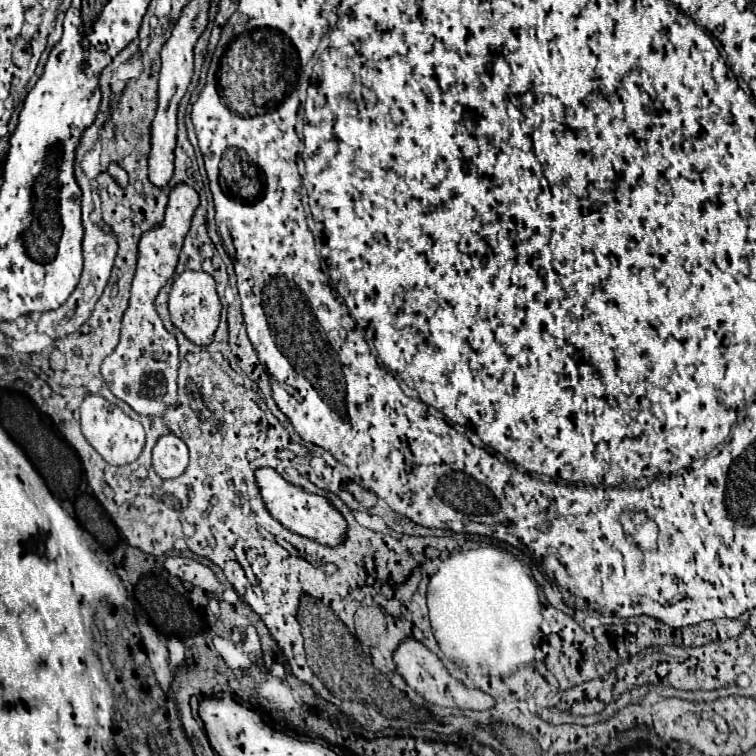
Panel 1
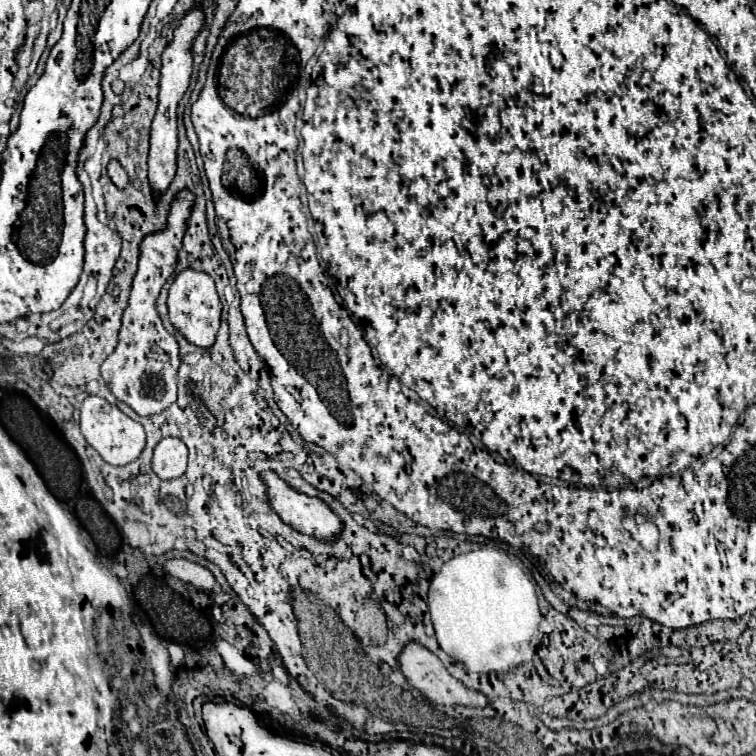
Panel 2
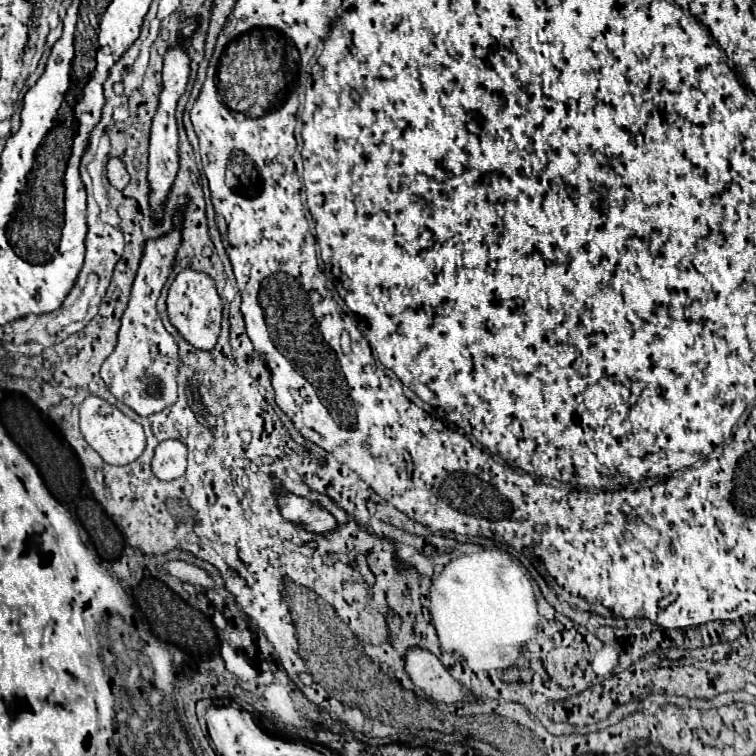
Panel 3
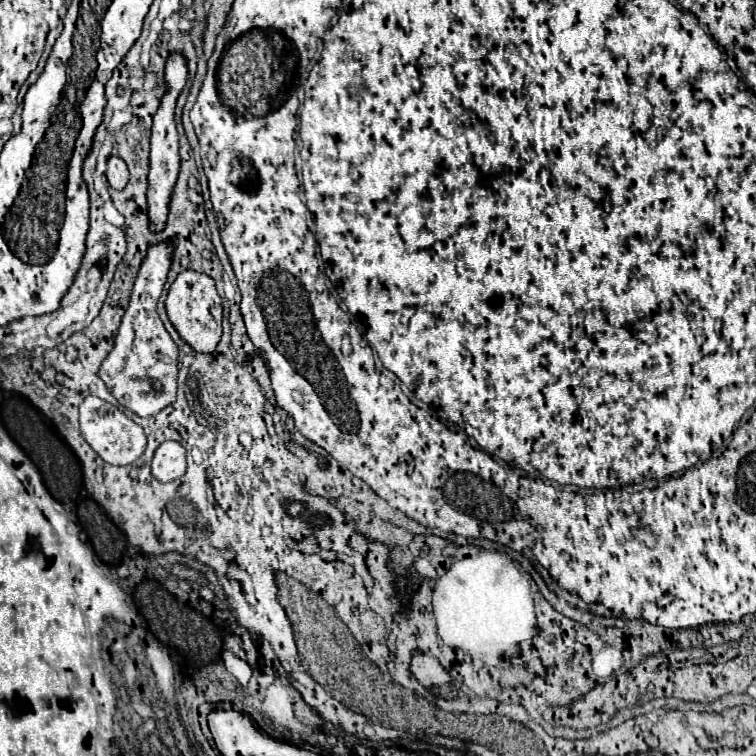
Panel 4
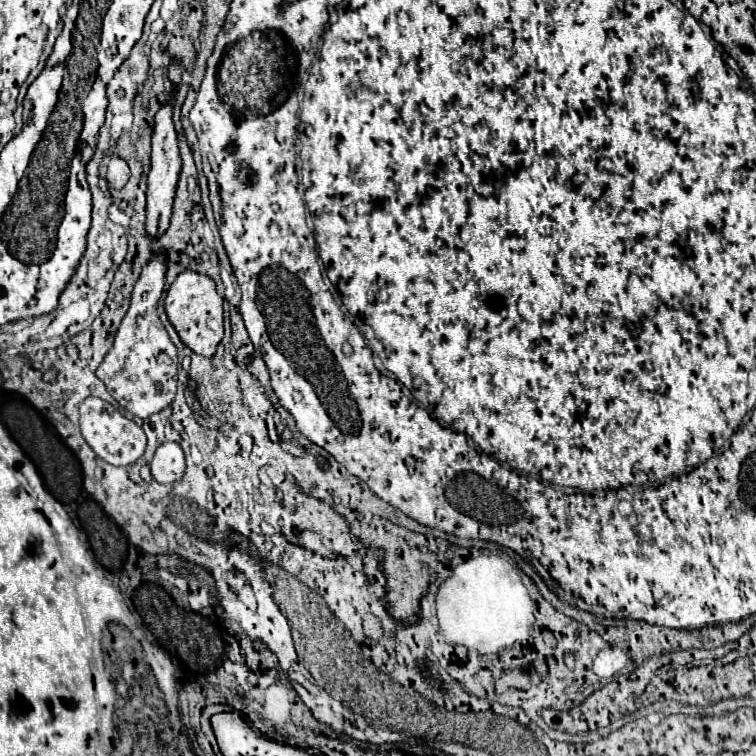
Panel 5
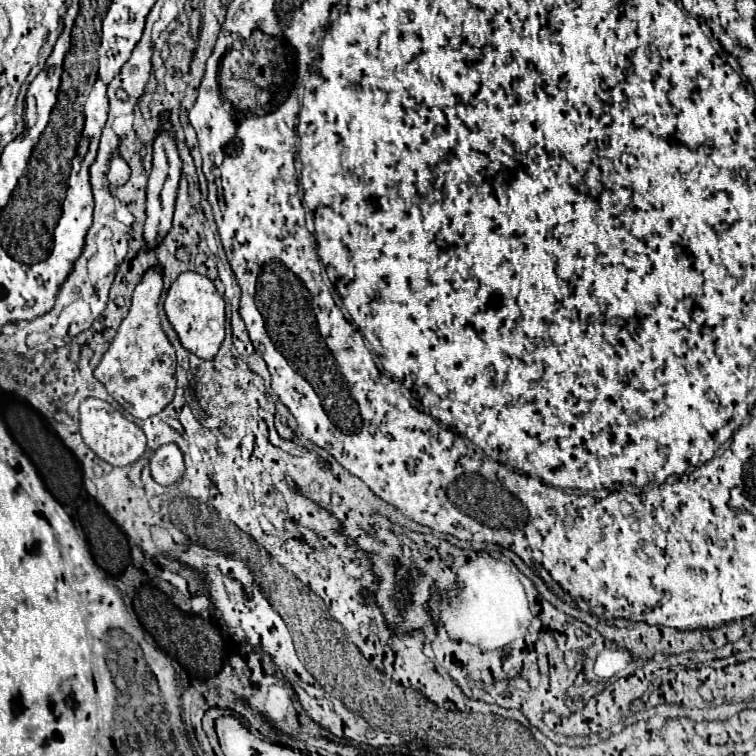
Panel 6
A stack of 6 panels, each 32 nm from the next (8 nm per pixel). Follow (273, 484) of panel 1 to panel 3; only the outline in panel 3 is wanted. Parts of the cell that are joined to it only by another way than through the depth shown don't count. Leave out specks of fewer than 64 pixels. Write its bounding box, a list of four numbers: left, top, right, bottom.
[278,494,336,534]

